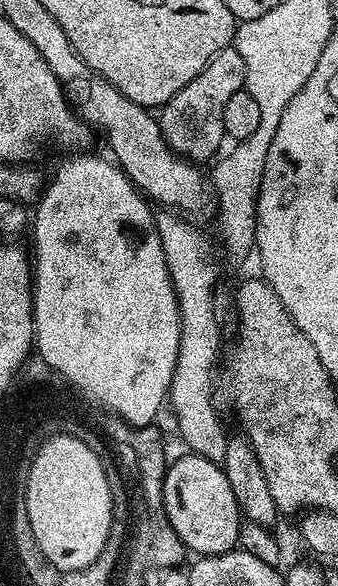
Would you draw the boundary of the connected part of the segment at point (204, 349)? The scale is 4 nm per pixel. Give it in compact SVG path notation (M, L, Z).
M175 213L160 214L155 220L159 230L161 245L165 253L167 268L171 274L171 284L179 302L179 320L181 321L181 341L177 365L173 369L169 404L175 414L175 423L179 426L179 435L188 452L200 455L209 461L222 465L225 461L225 449L229 434L219 420L219 411L215 408L215 362L219 359L219 319L215 316L215 282L219 271L215 268L215 259L203 240L194 222Z

